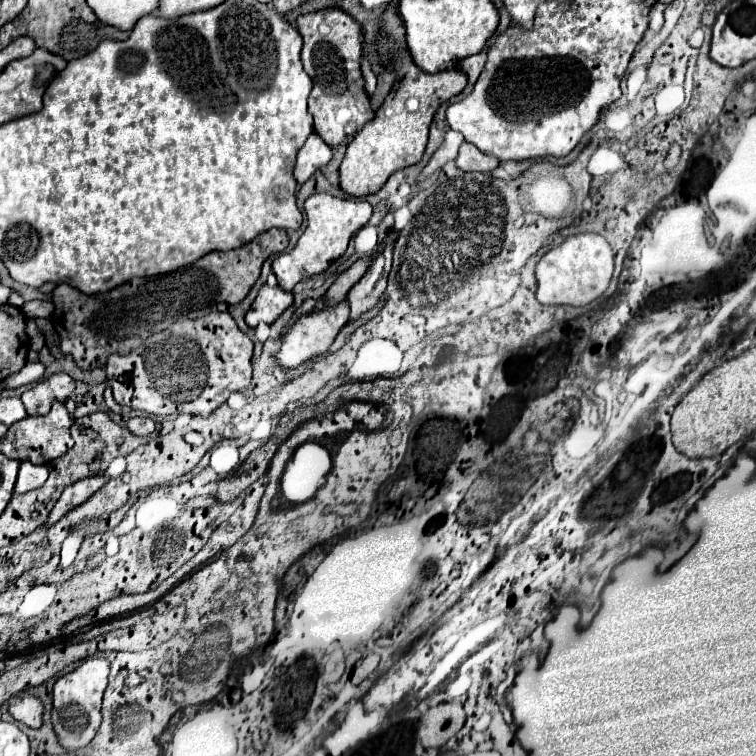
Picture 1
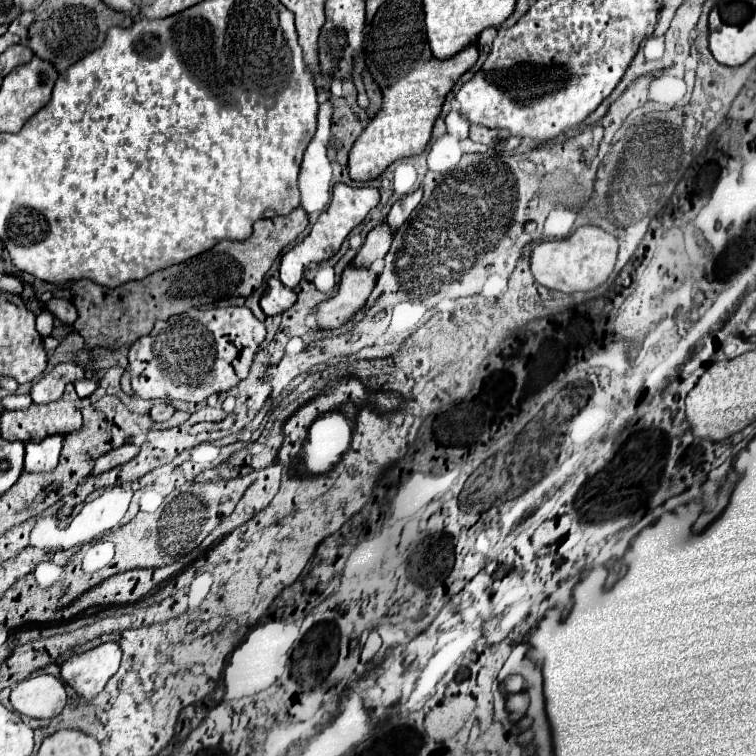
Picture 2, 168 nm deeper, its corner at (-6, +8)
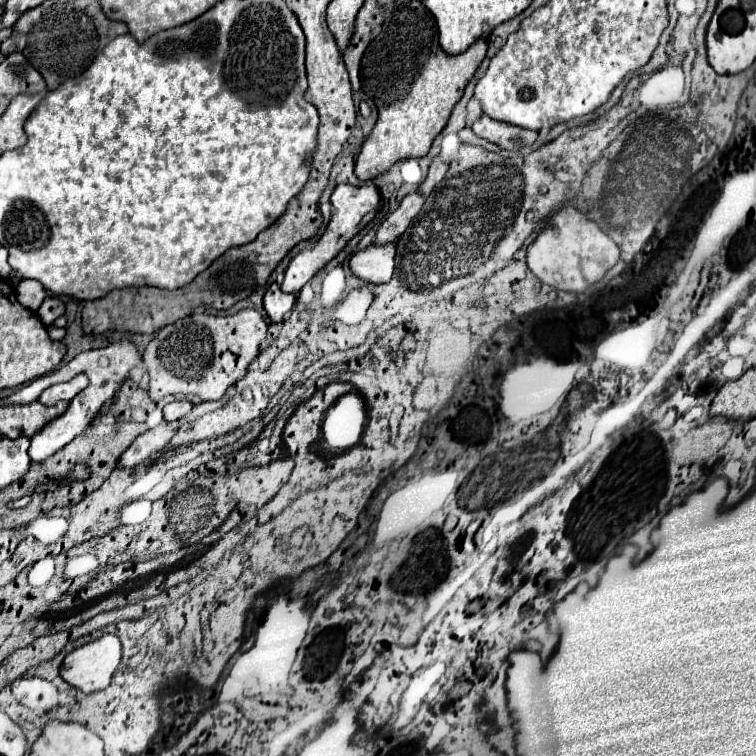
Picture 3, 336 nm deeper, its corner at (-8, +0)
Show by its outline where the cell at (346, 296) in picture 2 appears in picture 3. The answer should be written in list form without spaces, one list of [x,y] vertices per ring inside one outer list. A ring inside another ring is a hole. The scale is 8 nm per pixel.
[[[395,243],[383,247],[367,247],[365,251],[357,251],[351,257],[351,273],[359,277],[367,285],[383,285],[391,281],[393,273],[393,257],[395,257]]]

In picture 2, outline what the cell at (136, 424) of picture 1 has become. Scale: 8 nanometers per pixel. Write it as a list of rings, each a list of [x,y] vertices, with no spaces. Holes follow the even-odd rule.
[[[165,401],[155,403],[153,409],[149,411],[149,415],[151,415],[151,419],[153,419],[155,423],[159,423],[159,421],[169,421],[173,413],[175,413],[175,407],[173,407],[171,403],[165,403]]]

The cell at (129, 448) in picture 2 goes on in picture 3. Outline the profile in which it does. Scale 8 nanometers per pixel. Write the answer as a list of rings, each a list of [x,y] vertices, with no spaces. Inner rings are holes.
[[[163,423],[159,425],[157,429],[151,429],[143,435],[139,435],[131,447],[127,447],[119,461],[117,461],[117,467],[137,467],[141,461],[149,459],[153,453],[157,451],[163,451],[167,447],[167,443],[171,441],[171,437],[175,435],[175,427],[169,425],[169,423]]]

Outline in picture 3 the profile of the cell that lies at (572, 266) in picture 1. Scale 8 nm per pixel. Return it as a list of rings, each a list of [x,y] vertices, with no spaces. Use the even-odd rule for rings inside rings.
[[[573,207],[555,213],[549,225],[527,249],[527,267],[535,273],[535,277],[545,285],[571,293],[583,293],[587,287],[599,283],[617,261],[617,243]]]

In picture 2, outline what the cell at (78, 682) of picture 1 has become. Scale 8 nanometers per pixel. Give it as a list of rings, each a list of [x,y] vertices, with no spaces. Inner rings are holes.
[[[107,641],[85,653],[65,659],[61,665],[61,679],[71,685],[83,699],[89,699],[101,693],[105,683],[117,673],[119,661],[119,643]]]

